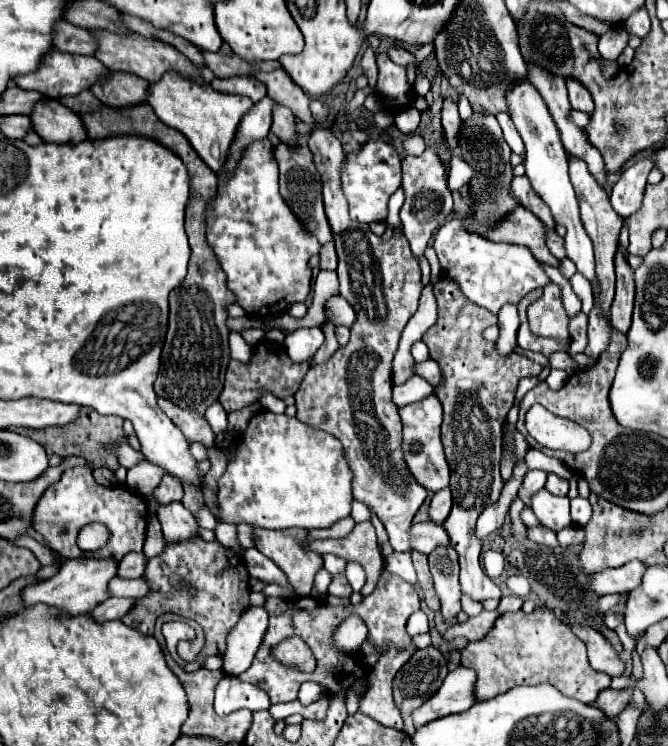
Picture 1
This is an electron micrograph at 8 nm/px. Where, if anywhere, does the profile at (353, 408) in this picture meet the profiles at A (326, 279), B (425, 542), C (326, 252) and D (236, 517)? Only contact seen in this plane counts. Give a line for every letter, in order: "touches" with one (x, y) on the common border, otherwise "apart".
A: touches (338, 281)
B: touches (410, 537)
C: touches (336, 254)
D: touches (341, 445)

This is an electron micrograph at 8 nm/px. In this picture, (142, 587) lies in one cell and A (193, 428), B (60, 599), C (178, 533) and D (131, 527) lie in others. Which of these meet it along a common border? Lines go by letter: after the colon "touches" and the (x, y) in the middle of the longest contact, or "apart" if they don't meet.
A: apart
B: touches (109, 582)
C: apart
D: apart

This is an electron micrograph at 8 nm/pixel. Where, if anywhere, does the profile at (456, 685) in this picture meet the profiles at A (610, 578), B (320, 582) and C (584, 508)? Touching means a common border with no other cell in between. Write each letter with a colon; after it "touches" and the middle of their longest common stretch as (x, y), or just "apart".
A: apart
B: apart
C: apart

